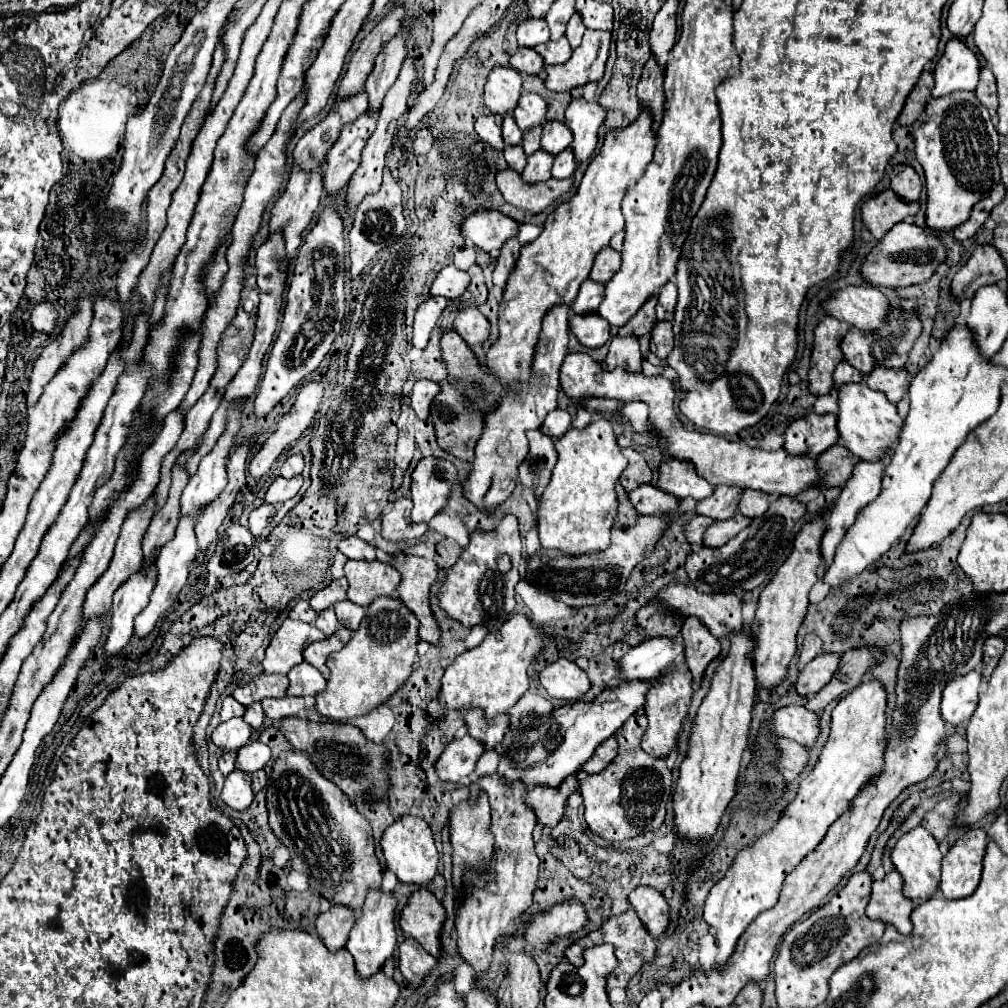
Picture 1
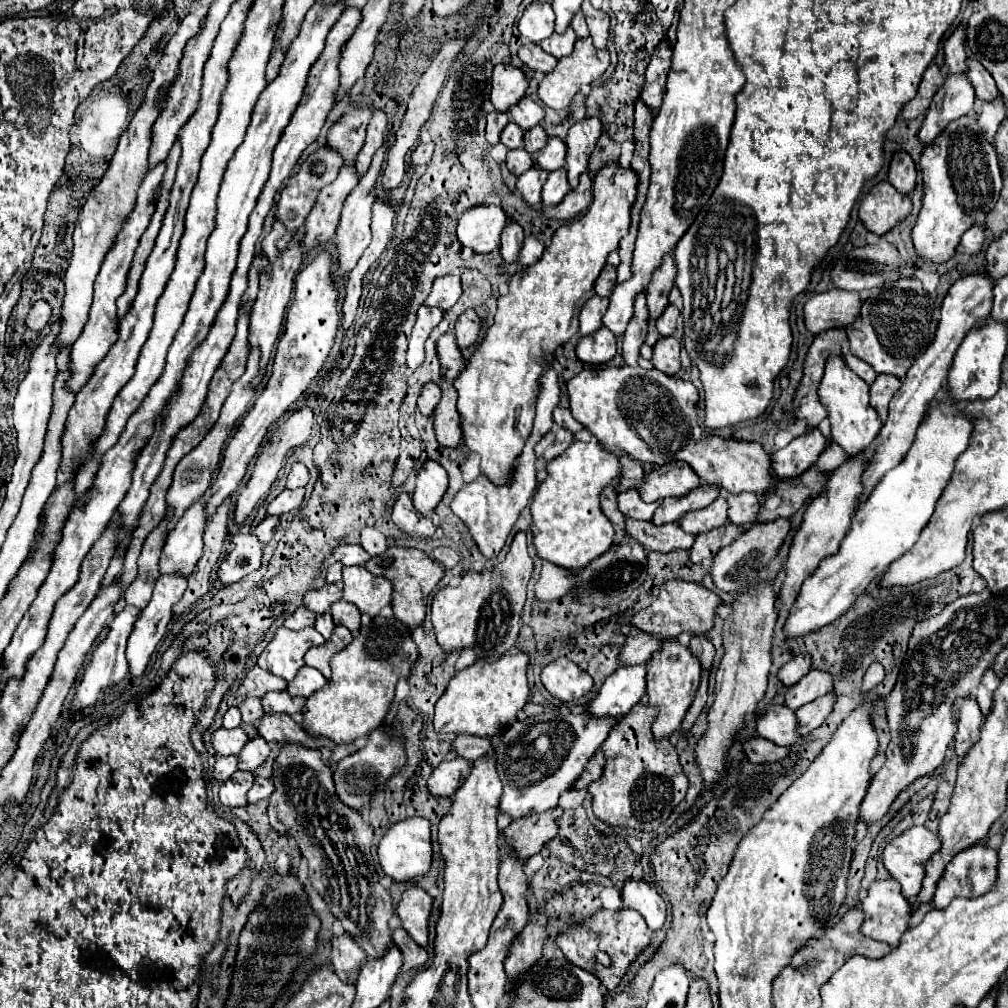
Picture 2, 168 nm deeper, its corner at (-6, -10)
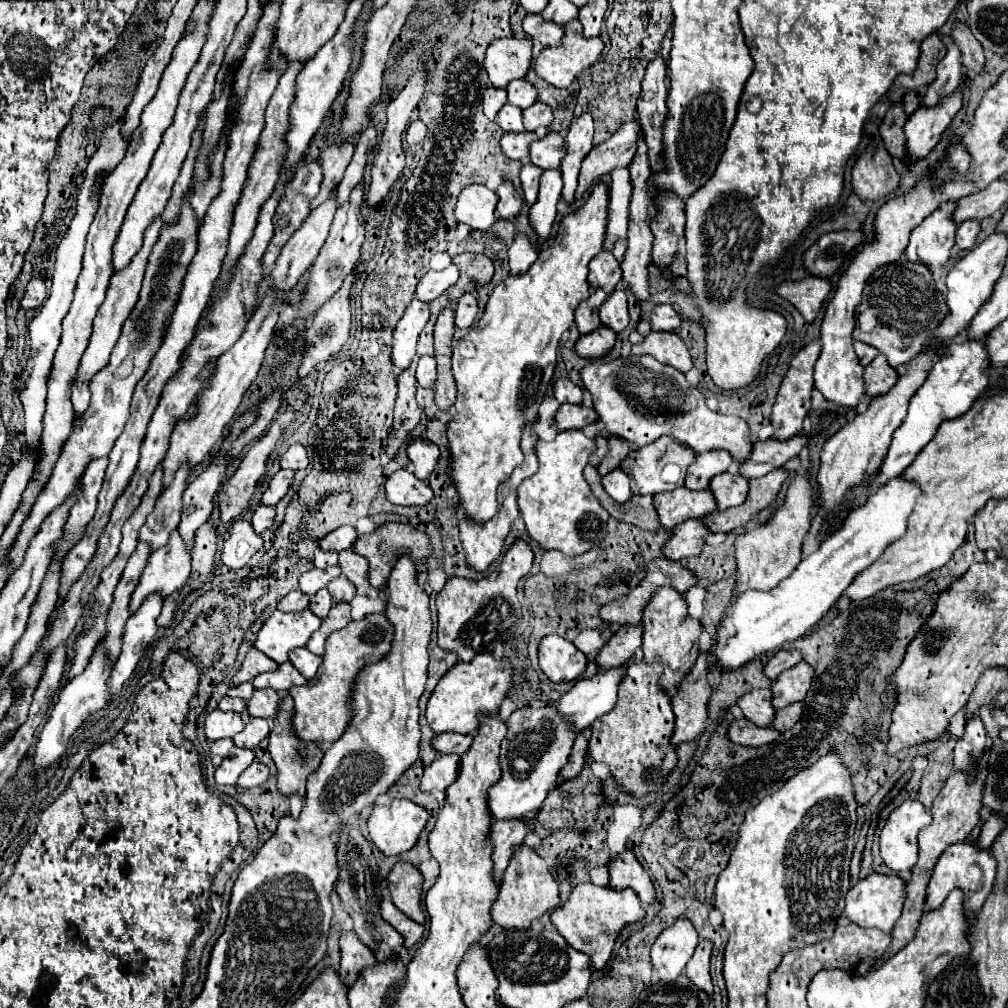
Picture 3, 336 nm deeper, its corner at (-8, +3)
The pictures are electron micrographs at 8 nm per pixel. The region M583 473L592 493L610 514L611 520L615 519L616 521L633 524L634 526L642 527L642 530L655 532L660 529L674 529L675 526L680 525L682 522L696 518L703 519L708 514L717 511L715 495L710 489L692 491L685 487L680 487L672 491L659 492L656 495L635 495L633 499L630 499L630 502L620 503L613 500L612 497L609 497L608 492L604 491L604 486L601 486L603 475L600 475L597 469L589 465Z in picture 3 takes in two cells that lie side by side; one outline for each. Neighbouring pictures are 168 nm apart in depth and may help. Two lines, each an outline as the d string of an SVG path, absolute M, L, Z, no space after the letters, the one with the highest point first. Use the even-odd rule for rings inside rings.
M589 465L583 473L592 493L610 514L611 520L633 524L646 531L655 532L664 529L654 505L654 494L635 495L633 499L630 499L630 502L616 502L612 497L609 497L608 492L604 491L604 486L601 486L603 475L600 475L597 469Z
M680 487L672 491L659 492L654 496L654 505L664 529L674 529L682 522L703 519L717 511L715 495L710 489L692 491Z

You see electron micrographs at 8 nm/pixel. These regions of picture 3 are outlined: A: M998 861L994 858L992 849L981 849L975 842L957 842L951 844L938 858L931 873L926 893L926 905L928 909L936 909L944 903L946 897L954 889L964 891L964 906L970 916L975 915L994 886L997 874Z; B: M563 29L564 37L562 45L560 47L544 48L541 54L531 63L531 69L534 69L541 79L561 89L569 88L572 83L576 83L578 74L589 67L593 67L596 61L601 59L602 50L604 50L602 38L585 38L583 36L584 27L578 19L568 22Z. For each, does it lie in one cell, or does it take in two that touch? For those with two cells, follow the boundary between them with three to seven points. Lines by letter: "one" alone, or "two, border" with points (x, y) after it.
A: one
B: one

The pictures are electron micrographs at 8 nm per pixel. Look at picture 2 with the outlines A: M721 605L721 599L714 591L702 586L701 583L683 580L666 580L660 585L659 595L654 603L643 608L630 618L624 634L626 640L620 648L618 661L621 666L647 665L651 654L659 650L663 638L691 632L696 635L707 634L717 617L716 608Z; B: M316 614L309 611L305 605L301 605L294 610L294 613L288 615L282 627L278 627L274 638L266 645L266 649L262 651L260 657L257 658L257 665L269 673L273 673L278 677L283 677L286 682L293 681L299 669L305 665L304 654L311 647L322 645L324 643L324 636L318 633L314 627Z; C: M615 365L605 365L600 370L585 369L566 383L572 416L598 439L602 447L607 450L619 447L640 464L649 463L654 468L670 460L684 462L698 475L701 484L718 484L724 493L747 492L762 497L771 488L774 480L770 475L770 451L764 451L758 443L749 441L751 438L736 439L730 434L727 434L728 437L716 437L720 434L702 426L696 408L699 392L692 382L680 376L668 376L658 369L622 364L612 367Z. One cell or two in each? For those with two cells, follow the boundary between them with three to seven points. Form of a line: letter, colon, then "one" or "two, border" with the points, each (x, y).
A: two, border (628, 626), (633, 626), (649, 634), (659, 635), (662, 638)
B: two, border (282, 626), (294, 630), (313, 626)
C: one

